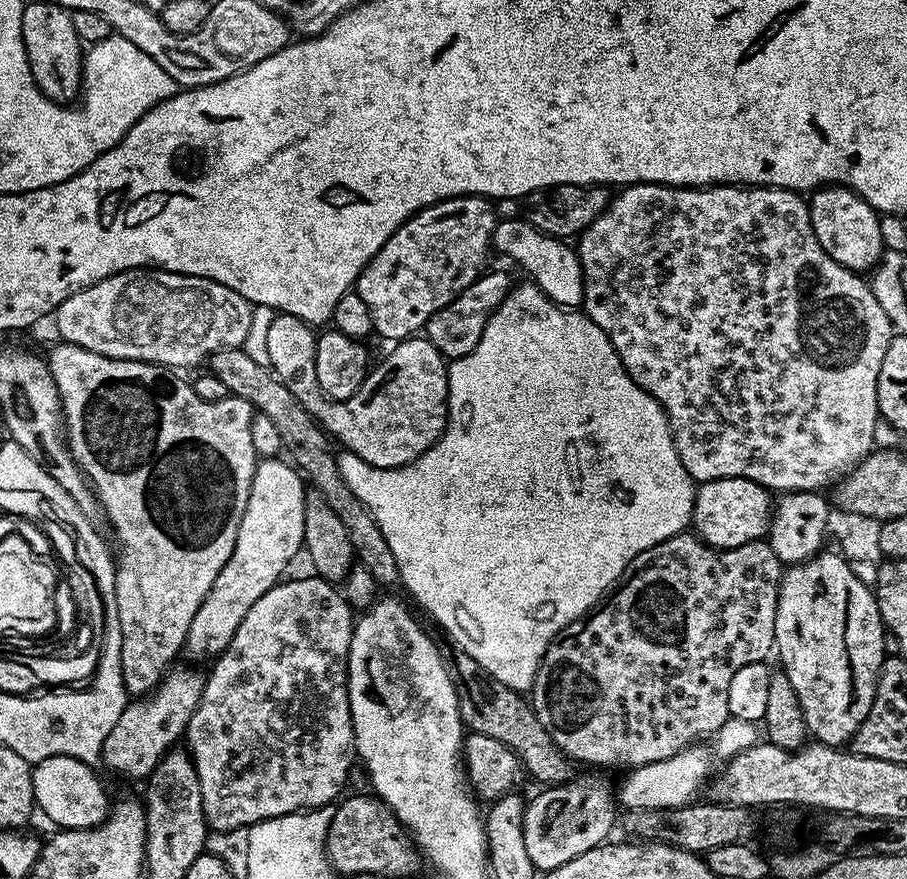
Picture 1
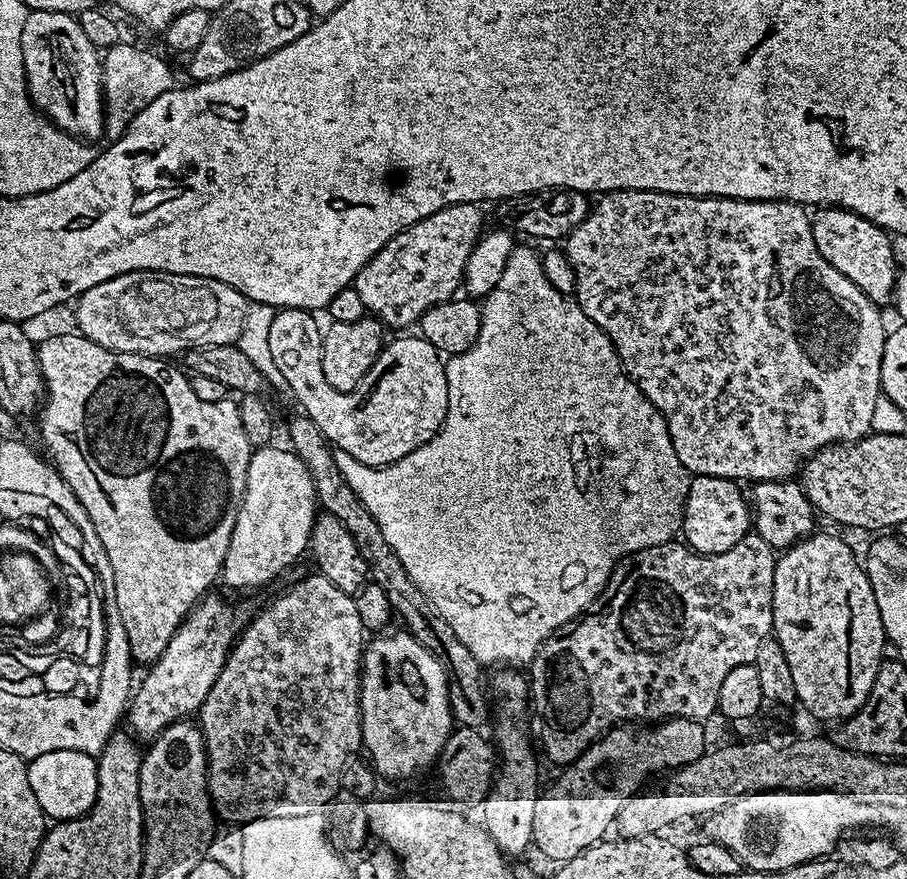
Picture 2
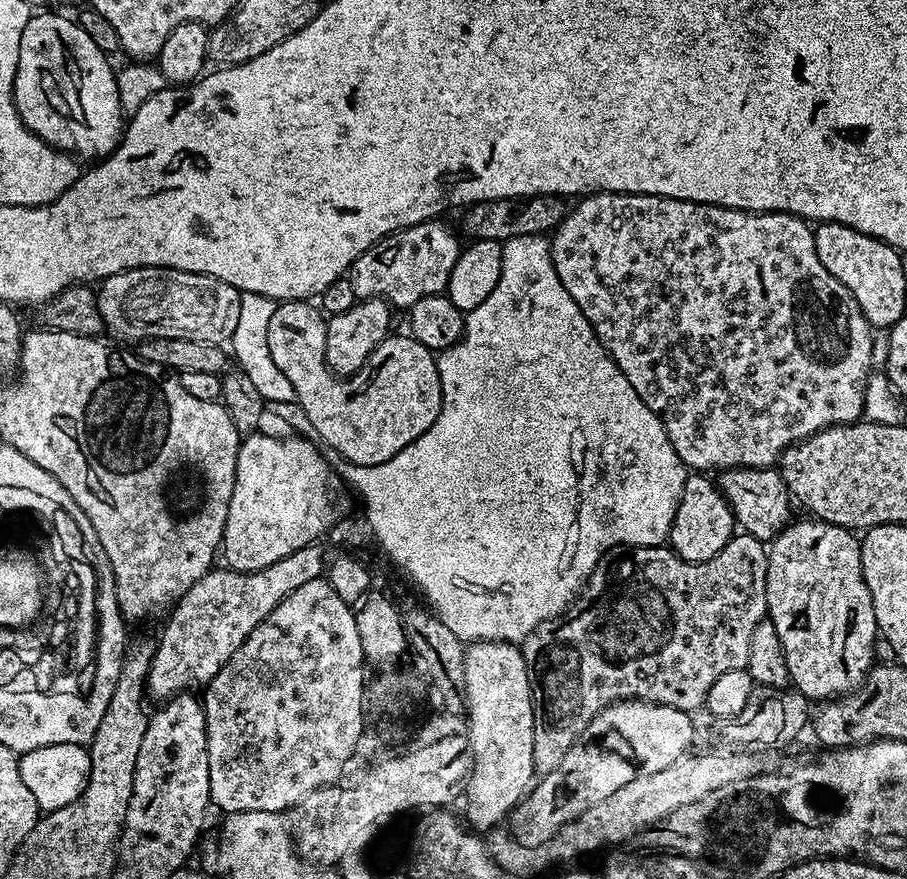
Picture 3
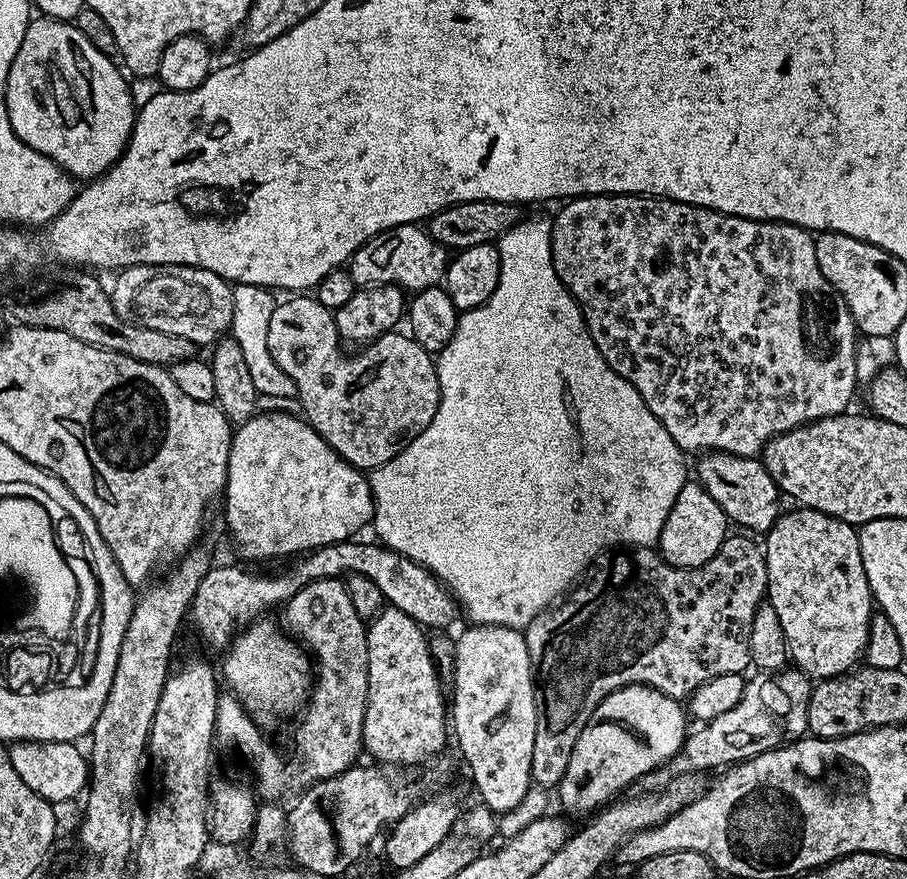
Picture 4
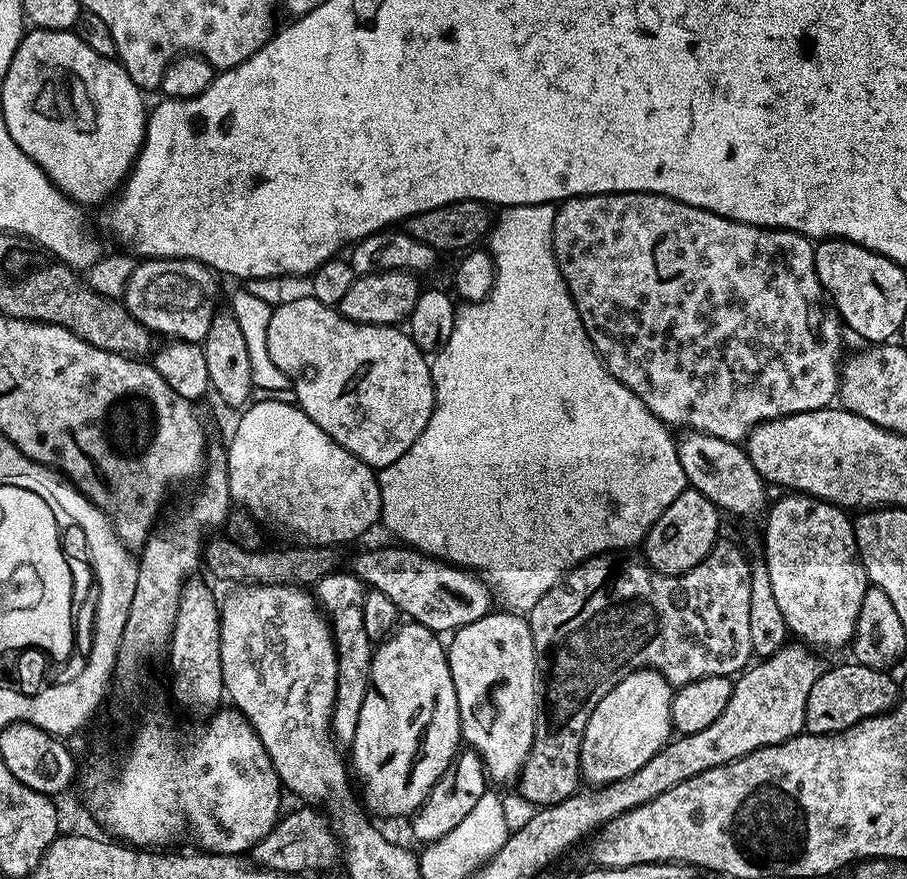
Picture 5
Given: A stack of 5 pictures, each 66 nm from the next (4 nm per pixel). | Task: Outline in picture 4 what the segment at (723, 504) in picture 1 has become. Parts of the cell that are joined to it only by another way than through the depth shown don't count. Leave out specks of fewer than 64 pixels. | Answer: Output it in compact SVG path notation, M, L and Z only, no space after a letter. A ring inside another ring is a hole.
M686 482L666 518L666 526L662 526L658 551L661 558L675 568L702 566L710 562L714 554L718 554L729 535L730 521L722 506L718 506L718 502L714 502L714 498L706 494L699 482Z

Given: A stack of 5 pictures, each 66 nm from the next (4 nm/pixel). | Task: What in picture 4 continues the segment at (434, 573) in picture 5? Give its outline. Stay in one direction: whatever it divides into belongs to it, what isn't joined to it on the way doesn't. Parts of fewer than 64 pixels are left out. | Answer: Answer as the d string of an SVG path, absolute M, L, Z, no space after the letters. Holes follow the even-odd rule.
M360 538L343 540L337 544L327 544L305 552L293 568L285 572L276 572L273 576L263 576L260 572L247 572L244 568L220 568L214 566L202 578L198 590L192 599L190 624L196 627L200 640L212 648L227 649L241 626L247 626L253 620L261 619L275 604L287 605L306 585L319 580L331 580L345 574L365 576L382 590L385 601L391 607L402 610L414 618L425 629L444 630L447 624L456 620L458 601L451 591L437 576L427 572L418 562L398 554L392 548L385 548L383 543L363 544Z

